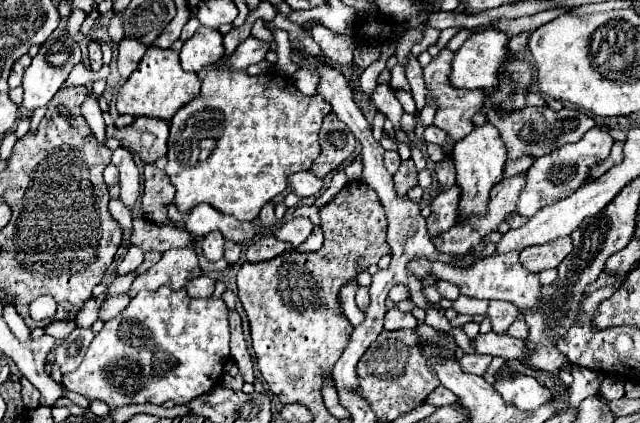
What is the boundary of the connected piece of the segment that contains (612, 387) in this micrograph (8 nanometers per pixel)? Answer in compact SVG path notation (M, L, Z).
M606 377L606 379L602 381L602 385L600 385L600 393L602 393L608 401L620 399L620 397L624 397L624 383L622 383L622 381L616 381L616 379L612 379L612 377Z

